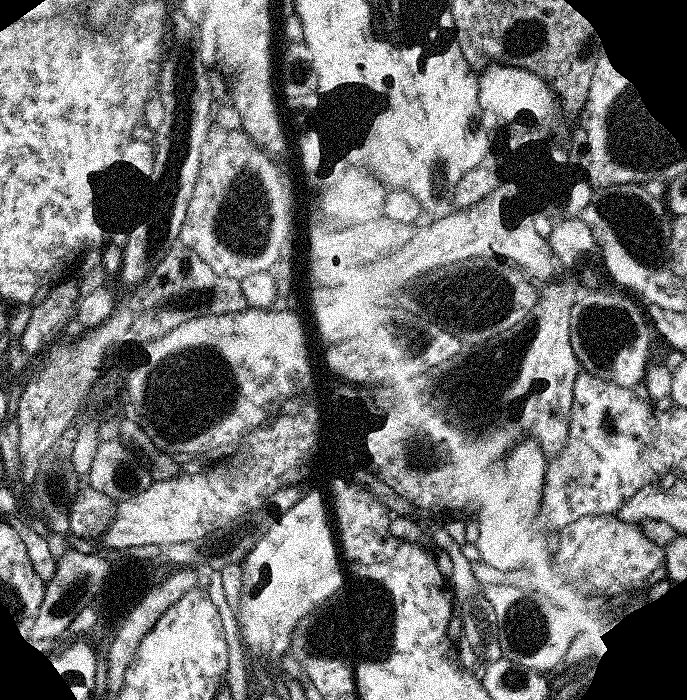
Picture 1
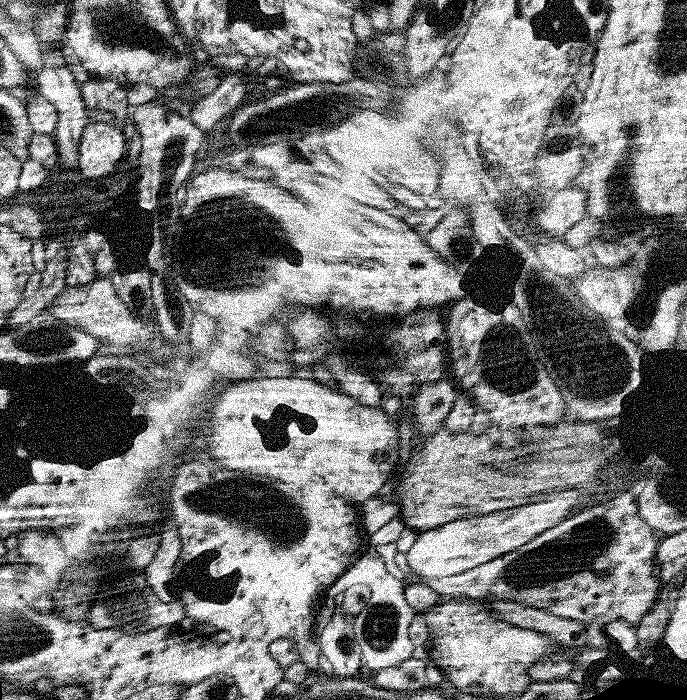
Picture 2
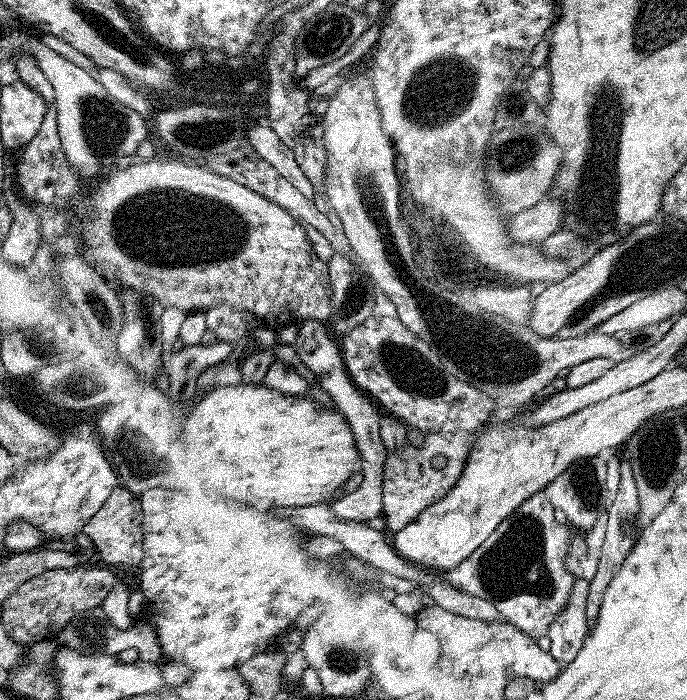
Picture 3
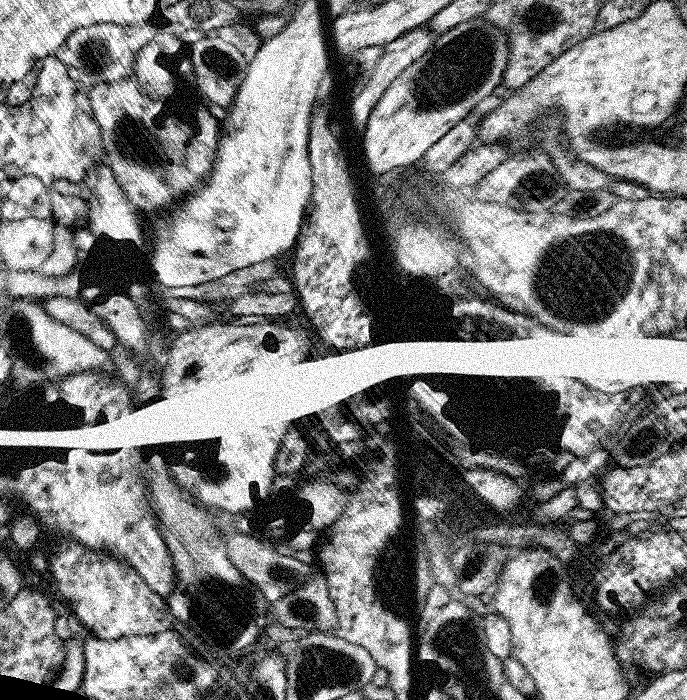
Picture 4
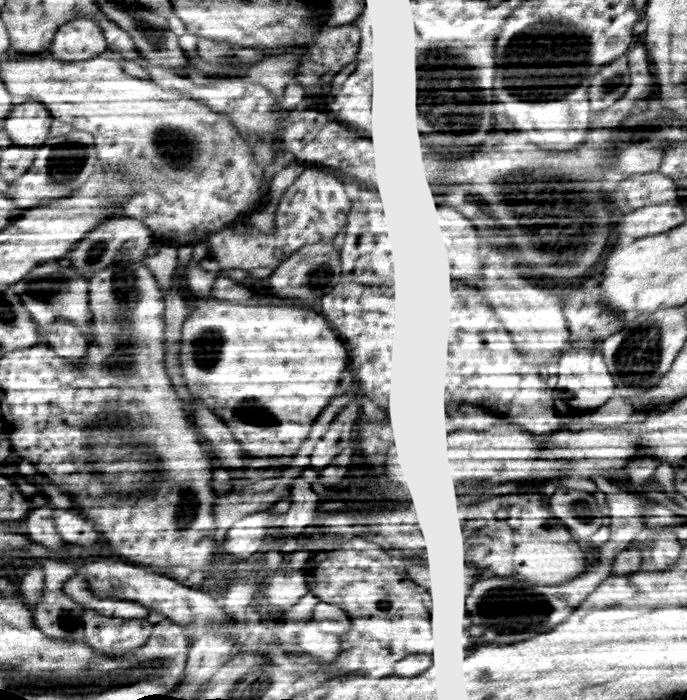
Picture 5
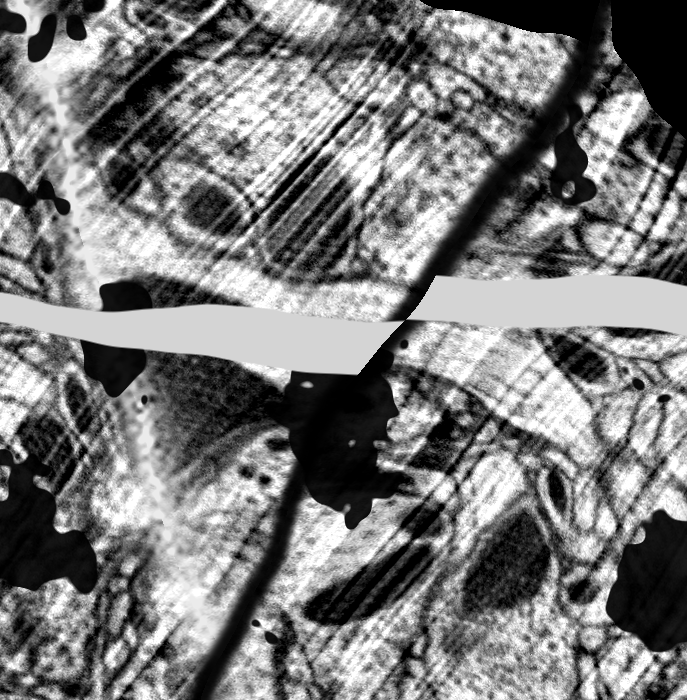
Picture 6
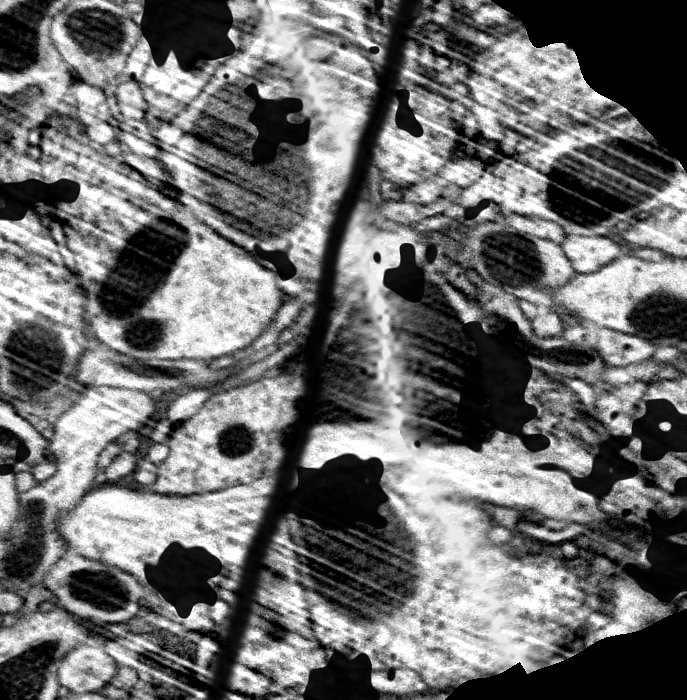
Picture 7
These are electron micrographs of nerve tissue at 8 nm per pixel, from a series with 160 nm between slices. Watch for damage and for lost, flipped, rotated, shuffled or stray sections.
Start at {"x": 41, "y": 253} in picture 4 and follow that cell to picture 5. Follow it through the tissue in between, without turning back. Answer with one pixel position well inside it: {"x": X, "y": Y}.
{"x": 286, "y": 588}

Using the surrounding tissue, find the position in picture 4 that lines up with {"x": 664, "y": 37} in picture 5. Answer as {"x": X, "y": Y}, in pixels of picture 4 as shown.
{"x": 662, "y": 177}

